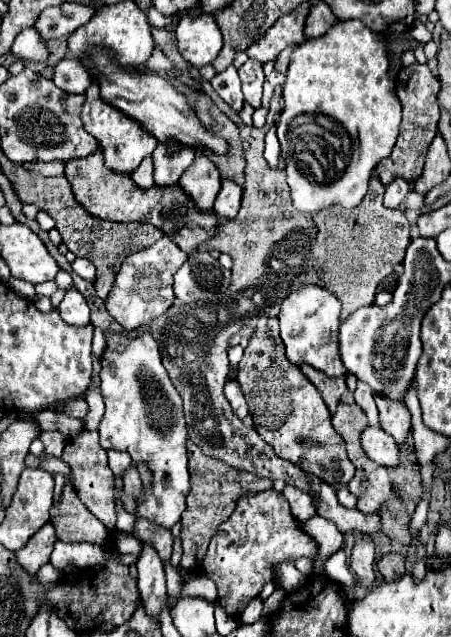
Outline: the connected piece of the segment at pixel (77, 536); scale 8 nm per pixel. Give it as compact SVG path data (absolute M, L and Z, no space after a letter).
M64 486L62 504L58 510L50 510L52 524L56 526L56 534L64 542L96 542L102 544L108 552L112 548L106 544L106 526L100 524L80 502L76 492L70 486Z

